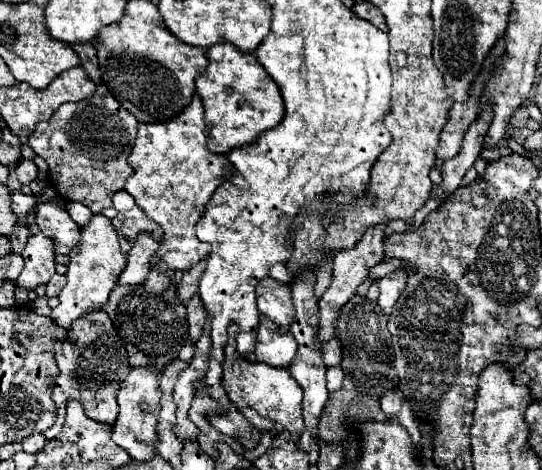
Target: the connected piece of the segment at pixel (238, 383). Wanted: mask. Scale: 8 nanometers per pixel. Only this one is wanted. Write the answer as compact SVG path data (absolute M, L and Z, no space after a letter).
M228 330L228 342L224 346L224 390L228 398L242 410L242 408L252 408L260 416L274 420L276 424L282 424L294 438L294 442L300 442L300 434L304 432L304 422L302 422L302 388L292 380L290 372L286 368L268 368L268 364L250 364L236 352L236 340L234 340L234 330Z

